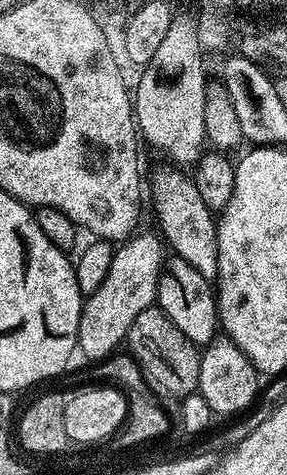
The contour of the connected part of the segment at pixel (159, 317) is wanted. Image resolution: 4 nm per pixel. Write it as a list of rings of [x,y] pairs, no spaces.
[[[156,305],[148,307],[143,309],[143,313],[139,313],[139,317],[135,317],[135,325],[131,325],[129,330],[127,351],[141,366],[145,380],[158,397],[181,401],[185,396],[197,391],[201,364],[201,351],[198,344],[183,337],[183,333],[175,329],[167,313],[163,313],[160,307]]]

